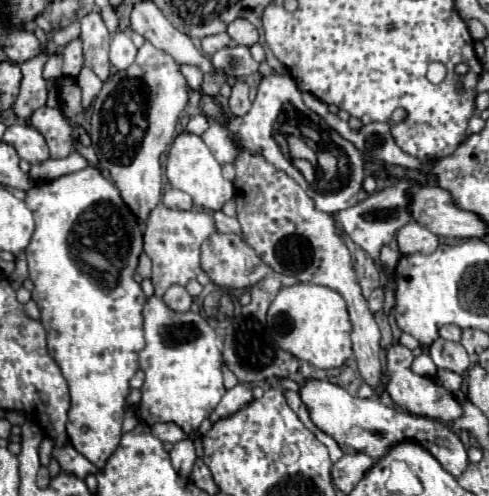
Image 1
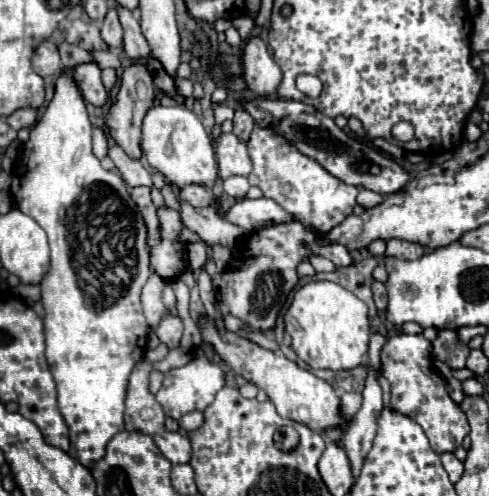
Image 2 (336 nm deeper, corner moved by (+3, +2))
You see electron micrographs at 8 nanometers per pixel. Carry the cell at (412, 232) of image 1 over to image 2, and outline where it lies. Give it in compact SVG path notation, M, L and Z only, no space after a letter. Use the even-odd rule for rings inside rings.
M392 238L392 240L388 240L386 254L394 256L394 258L404 258L404 260L416 260L416 258L420 258L424 254L424 248L420 244L408 242L408 240Z

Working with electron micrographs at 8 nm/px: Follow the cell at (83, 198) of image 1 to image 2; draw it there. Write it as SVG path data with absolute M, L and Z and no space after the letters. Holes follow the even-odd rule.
M64 70L64 74L58 78L56 82L56 94L52 98L52 102L48 104L44 116L30 128L30 140L22 146L22 156L12 172L12 186L10 192L14 196L16 206L28 214L30 218L34 218L44 232L48 234L48 244L50 244L50 270L44 276L44 280L40 282L42 288L42 304L44 304L44 328L46 328L46 360L50 366L50 372L56 380L56 388L58 388L58 406L60 412L64 416L64 422L68 424L70 430L70 448L72 448L72 456L86 468L92 468L106 450L106 444L112 440L114 434L118 434L120 430L124 430L124 400L126 400L126 392L128 392L128 378L132 368L136 366L136 362L140 362L144 358L146 352L146 336L148 336L148 324L140 306L140 290L146 284L146 280L150 278L150 258L148 258L148 230L144 224L142 214L138 212L136 202L130 198L128 186L122 180L122 176L118 172L112 170L104 170L100 160L92 154L92 124L88 120L88 112L86 112L86 104L82 100L82 94L76 86L76 82L72 80L72 72Z

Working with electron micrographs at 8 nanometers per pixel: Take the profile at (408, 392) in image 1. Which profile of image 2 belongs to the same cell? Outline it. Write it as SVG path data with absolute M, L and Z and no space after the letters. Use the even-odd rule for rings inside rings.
M422 334L392 336L382 346L380 362L382 362L382 374L392 386L390 406L406 414L408 418L416 420L424 428L434 452L444 454L444 452L454 452L456 448L460 448L464 436L470 432L468 420L466 420L466 414L450 398L446 390L446 380L444 378L440 380L438 372L434 372L432 344Z

